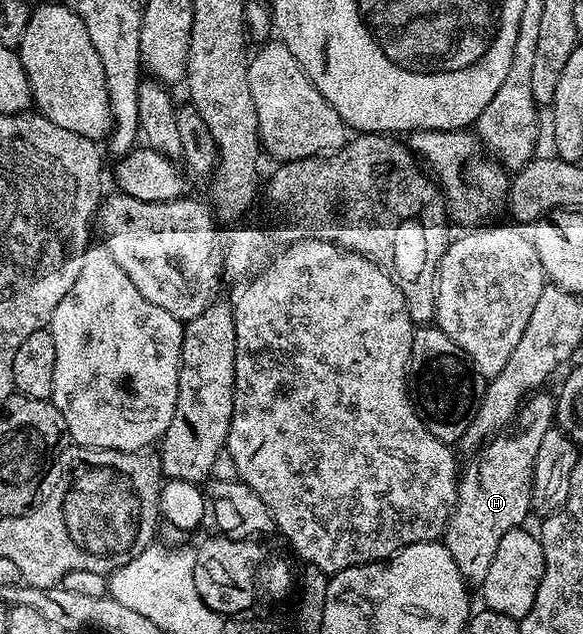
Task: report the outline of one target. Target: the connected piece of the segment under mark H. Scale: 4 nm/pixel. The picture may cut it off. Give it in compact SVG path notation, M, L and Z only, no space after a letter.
M541 389L536 393L529 396L524 403L521 404L517 415L514 417L513 422L506 425L504 429L497 432L492 439L488 440L480 448L479 454L469 463L469 468L462 470L459 475L459 482L457 485L457 494L455 496L455 506L452 515L449 516L449 523L445 526L445 534L443 542L445 548L451 553L451 557L455 557L455 565L459 565L459 573L463 573L466 583L470 585L479 585L487 577L487 569L491 569L491 561L495 557L496 551L499 549L499 541L503 541L503 533L511 533L511 529L522 526L526 521L525 518L531 515L531 508L529 502L531 501L531 485L533 484L533 462L539 453L539 445L543 441L543 433L547 433L555 423L555 399L552 394L548 395L548 390Z

